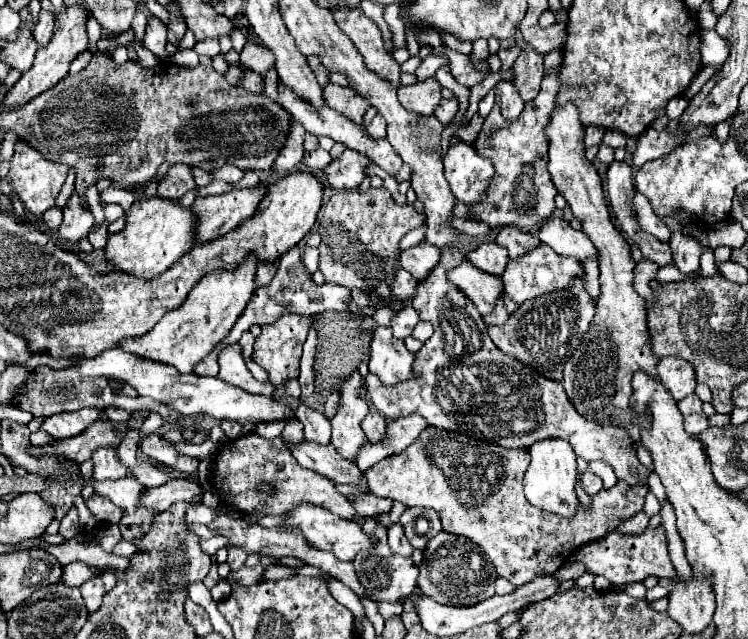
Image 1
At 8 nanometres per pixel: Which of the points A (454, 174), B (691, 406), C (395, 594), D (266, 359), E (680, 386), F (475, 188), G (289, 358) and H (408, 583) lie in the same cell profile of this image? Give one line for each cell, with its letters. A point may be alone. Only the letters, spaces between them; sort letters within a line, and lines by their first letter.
A F
B
C H
D G
E

